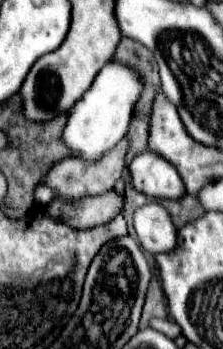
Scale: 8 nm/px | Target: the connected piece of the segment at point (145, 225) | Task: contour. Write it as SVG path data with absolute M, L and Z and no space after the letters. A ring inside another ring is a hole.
M149 203L135 211L135 231L149 253L169 253L177 245L177 229L159 203Z

